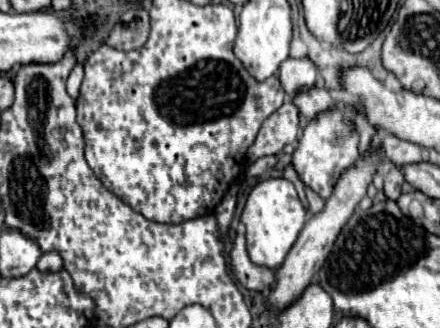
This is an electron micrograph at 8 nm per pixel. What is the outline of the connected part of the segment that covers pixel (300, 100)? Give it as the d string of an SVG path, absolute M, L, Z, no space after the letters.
M310 88L306 92L298 92L292 98L292 102L300 110L300 114L304 114L306 118L312 118L318 112L324 112L324 110L332 108L334 100L328 94L328 90L324 90L324 88Z

